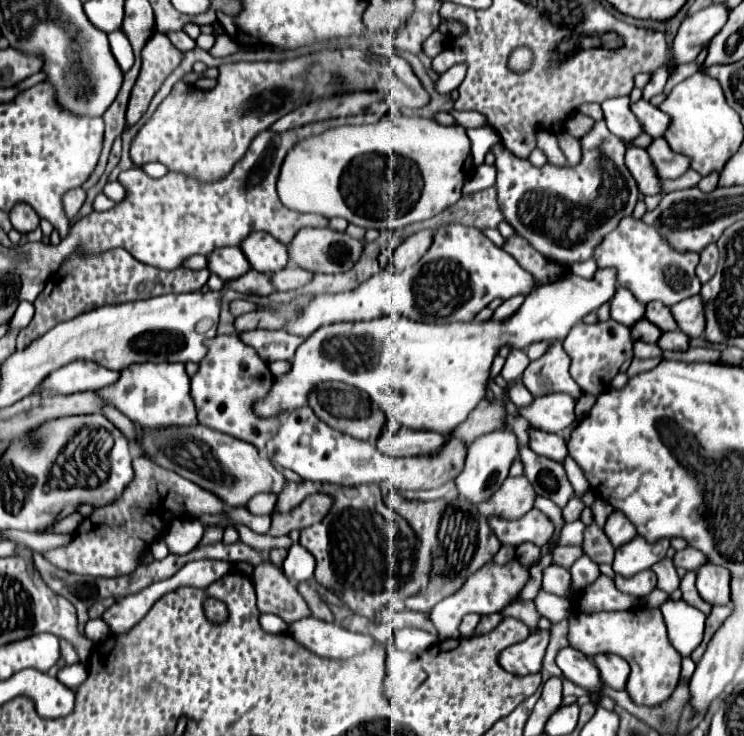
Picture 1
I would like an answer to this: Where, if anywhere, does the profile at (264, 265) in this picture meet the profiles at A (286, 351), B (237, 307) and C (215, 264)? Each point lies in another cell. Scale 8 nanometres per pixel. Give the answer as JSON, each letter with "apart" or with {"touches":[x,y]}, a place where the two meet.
{"A":"apart","B":"apart","C":{"touches":[245,256]}}

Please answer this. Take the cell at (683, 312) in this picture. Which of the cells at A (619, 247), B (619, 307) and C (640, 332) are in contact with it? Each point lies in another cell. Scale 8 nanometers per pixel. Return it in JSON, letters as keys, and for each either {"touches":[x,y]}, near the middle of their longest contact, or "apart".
{"A":{"touches":[684,299]},"B":"apart","C":"apart"}

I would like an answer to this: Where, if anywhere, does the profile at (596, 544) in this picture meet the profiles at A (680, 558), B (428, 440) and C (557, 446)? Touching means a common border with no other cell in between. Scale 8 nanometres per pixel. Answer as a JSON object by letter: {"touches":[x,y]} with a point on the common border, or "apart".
{"A":"apart","B":"apart","C":"apart"}

